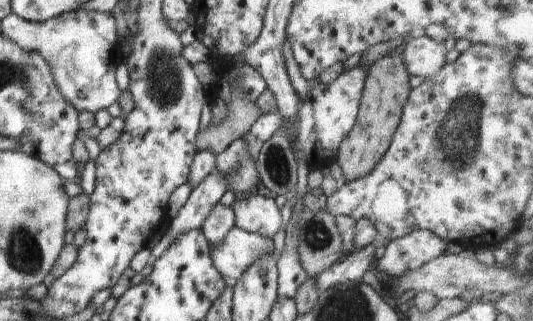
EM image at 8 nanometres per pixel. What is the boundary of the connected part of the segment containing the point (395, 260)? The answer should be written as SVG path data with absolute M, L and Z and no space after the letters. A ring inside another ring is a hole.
M413 229L387 244L385 253L377 262L378 269L391 278L400 277L405 271L415 270L441 256L448 243L427 229Z

